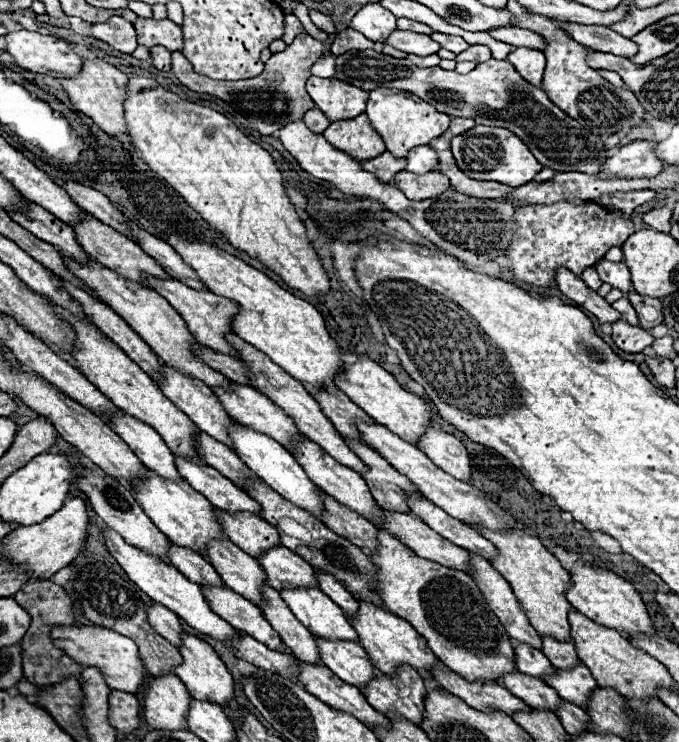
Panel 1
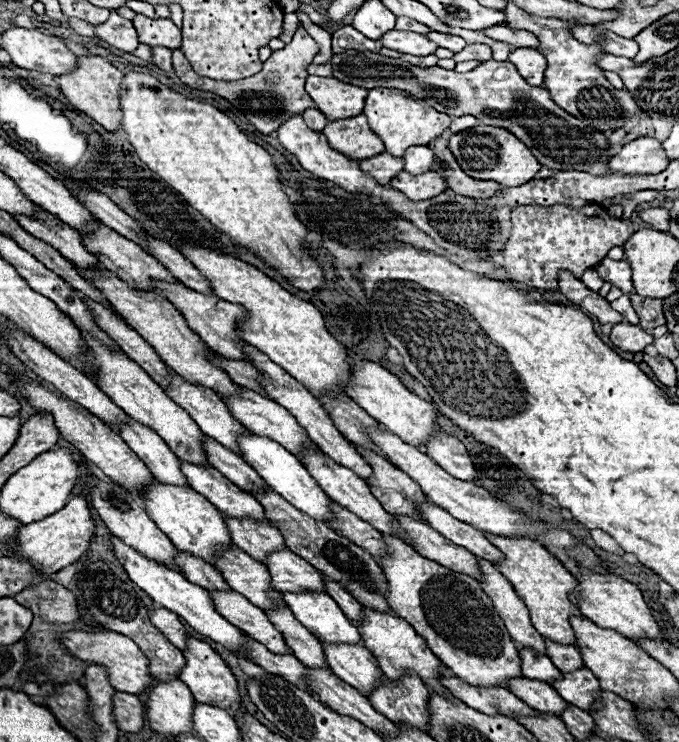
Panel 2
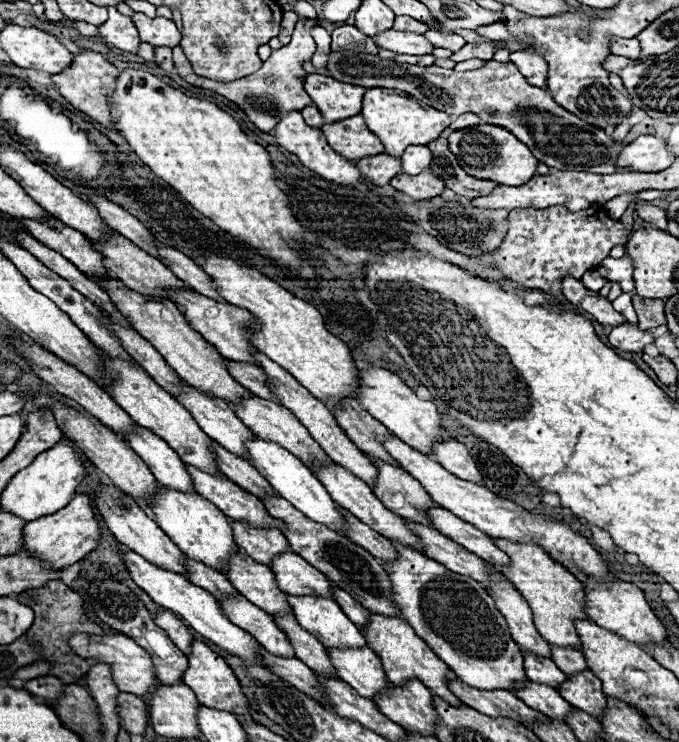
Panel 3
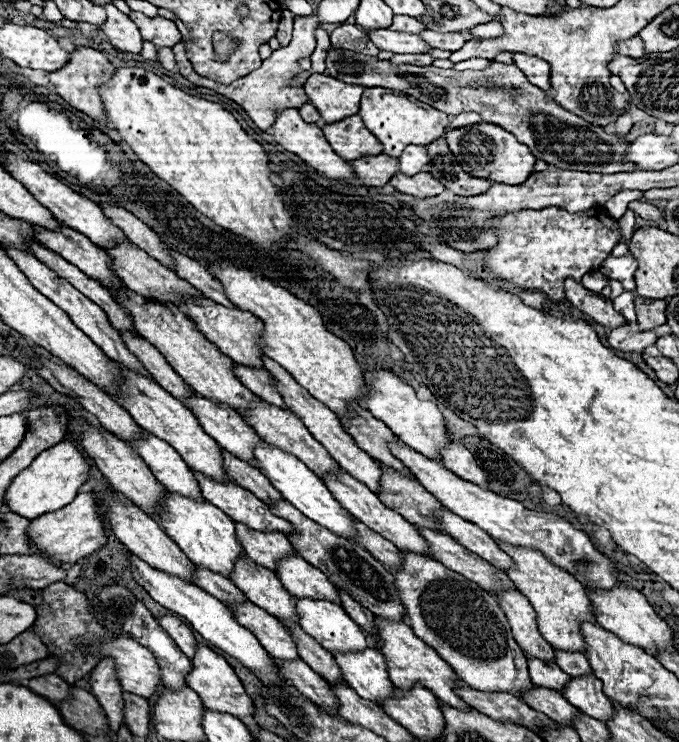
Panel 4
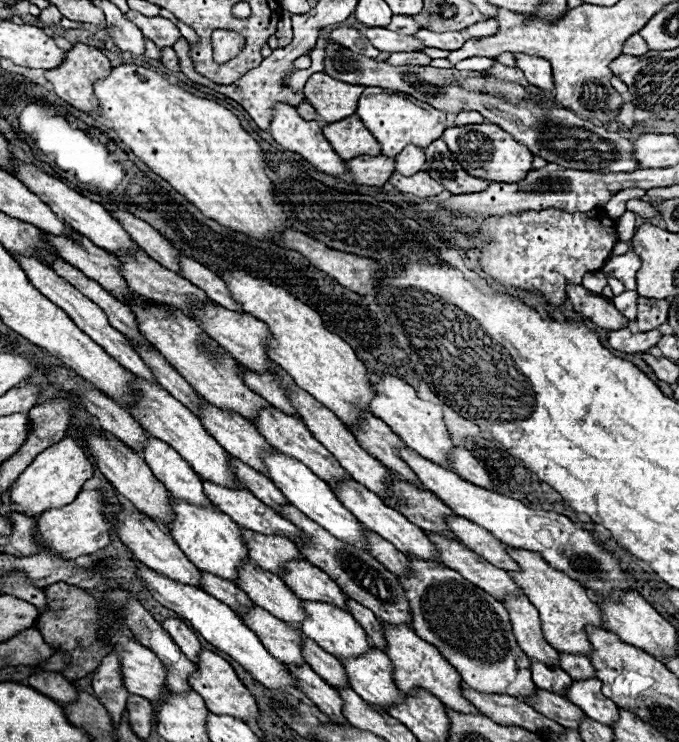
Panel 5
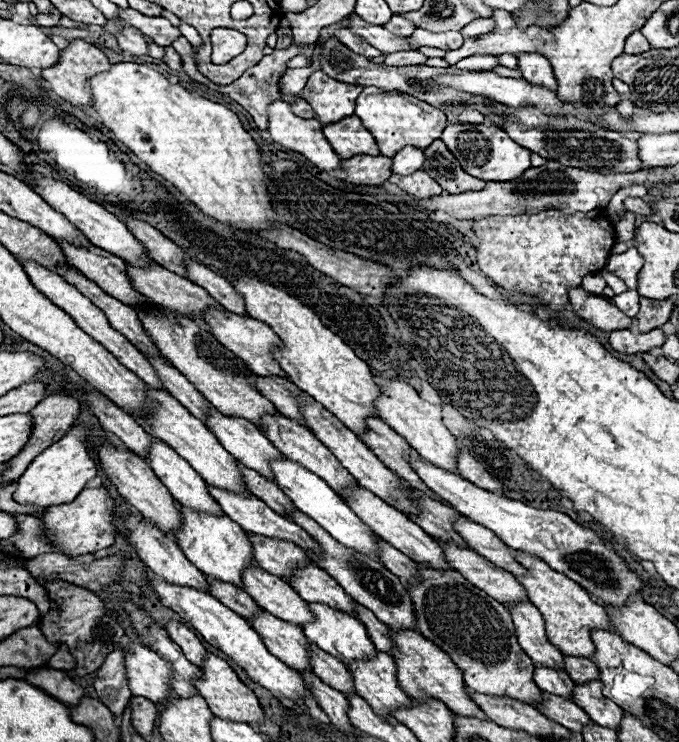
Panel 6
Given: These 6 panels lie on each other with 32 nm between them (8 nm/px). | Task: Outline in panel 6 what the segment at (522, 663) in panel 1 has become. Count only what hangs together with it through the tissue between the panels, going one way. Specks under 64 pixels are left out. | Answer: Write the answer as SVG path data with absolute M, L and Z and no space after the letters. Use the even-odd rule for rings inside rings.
M534 664L536 666L536 672L534 672L534 680L536 684L548 692L548 694L556 694L556 696L562 696L566 700L572 698L572 692L574 692L574 680L566 674L566 672L556 672L556 670L550 670L550 668L544 668L540 664Z

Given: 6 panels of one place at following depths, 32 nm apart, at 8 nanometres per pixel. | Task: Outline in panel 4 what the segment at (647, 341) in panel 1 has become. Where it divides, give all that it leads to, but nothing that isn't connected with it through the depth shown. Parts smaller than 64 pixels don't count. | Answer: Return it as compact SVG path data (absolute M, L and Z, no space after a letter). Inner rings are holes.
M620 326L608 334L610 346L622 352L644 352L648 346L656 344L658 336L654 330L648 332L636 332L634 326Z

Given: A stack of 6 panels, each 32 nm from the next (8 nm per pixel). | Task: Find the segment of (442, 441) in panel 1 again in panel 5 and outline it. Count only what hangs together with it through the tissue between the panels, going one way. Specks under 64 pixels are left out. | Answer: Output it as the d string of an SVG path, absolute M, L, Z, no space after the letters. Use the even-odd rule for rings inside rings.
M456 446L454 452L450 454L450 460L452 460L452 470L462 476L464 480L480 486L480 488L486 488L486 490L494 490L494 482L492 478L488 476L488 472L476 462L476 458L462 446Z

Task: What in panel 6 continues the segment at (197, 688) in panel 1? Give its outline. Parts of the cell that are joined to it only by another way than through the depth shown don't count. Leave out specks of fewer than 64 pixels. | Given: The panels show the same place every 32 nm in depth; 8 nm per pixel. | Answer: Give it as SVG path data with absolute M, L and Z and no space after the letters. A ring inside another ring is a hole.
M208 654L206 662L202 666L202 678L196 682L196 688L200 690L200 696L206 698L210 710L218 718L226 718L232 722L246 722L246 724L264 724L264 710L256 698L256 694L236 676L236 672L224 662L222 658Z

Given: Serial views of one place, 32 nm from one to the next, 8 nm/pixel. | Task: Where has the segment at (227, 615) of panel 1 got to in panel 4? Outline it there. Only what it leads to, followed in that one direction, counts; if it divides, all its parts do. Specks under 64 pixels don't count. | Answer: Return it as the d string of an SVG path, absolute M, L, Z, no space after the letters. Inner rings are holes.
M252 602L240 604L230 610L236 616L236 620L244 624L244 628L256 632L256 638L260 640L260 644L264 644L270 656L276 656L280 660L300 660L294 634L280 620L268 616L268 612L256 608Z

